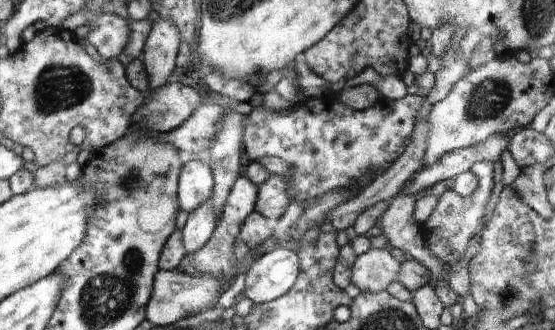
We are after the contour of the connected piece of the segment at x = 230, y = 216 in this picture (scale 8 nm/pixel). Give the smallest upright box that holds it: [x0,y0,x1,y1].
[177,175,259,293]

